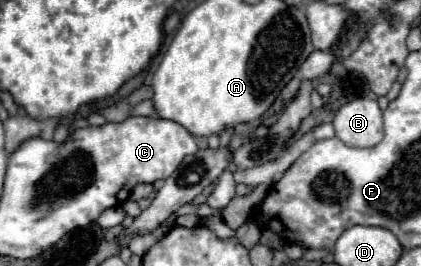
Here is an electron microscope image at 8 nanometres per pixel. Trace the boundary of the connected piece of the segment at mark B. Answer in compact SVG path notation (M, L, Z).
M355 98L333 118L335 136L353 148L371 148L383 140L383 114L377 100Z

